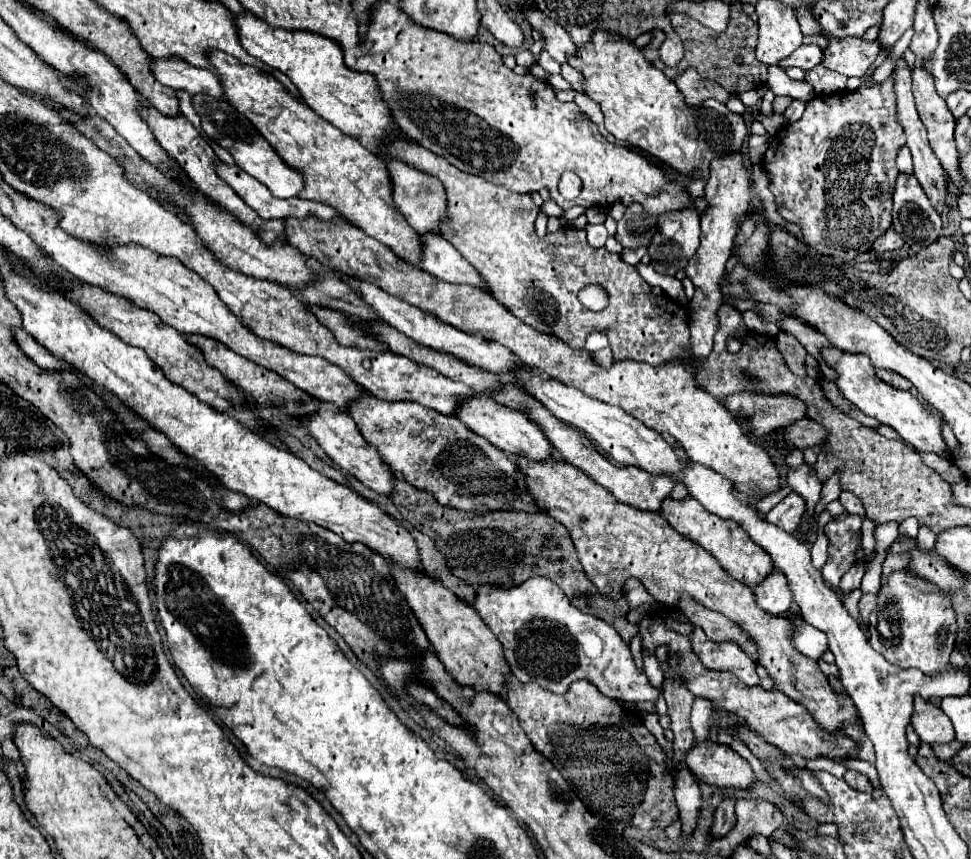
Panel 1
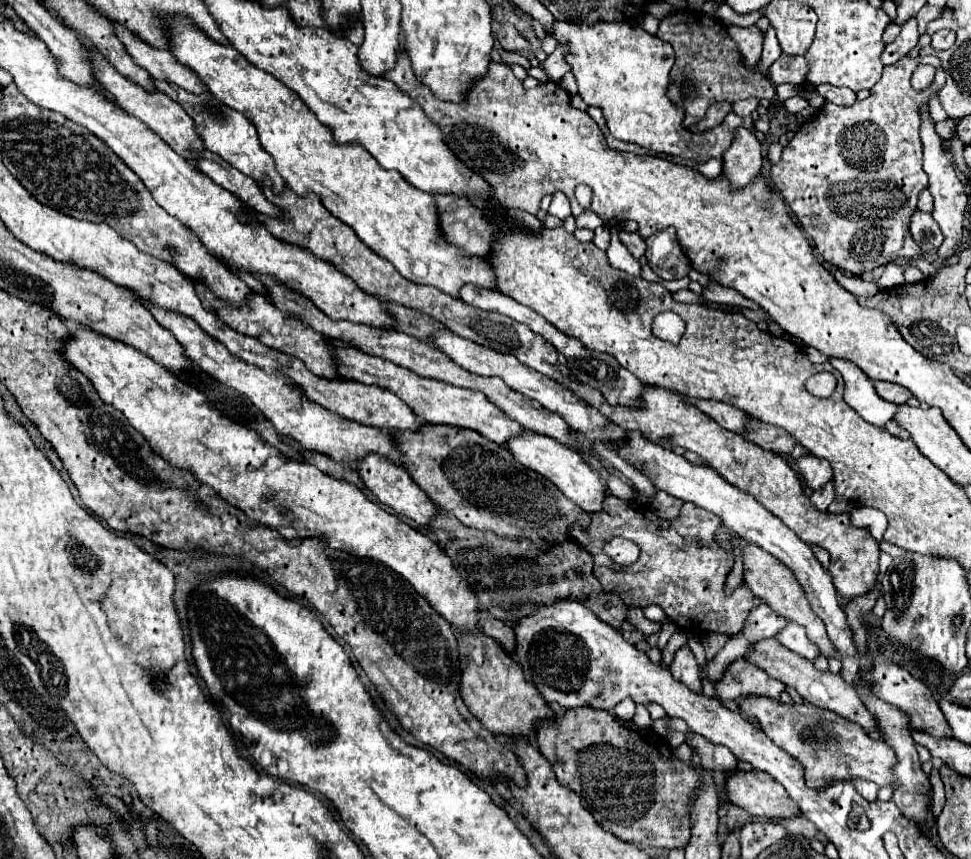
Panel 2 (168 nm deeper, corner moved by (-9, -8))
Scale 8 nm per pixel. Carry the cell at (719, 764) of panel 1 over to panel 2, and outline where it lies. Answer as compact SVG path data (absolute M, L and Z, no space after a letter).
M761 770L751 772L735 772L731 774L727 782L727 794L729 800L741 808L745 808L751 816L761 818L793 818L801 812L797 810L797 804L785 794L785 788L781 788L769 774Z

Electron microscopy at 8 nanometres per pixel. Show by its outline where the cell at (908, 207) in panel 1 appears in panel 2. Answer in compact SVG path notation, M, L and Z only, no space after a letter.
M917 210L911 218L911 234L923 252L937 250L943 242L943 234L941 234L937 222L933 220L933 216L927 212L921 212L921 210Z

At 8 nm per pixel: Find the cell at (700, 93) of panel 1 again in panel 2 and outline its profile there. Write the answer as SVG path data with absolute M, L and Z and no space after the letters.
M717 102L717 104L713 104L713 106L707 110L705 118L703 118L701 122L693 124L689 130L697 134L697 132L705 132L705 130L709 130L709 128L715 128L715 126L719 126L719 124L723 122L723 118L729 114L729 110L731 110L731 104L727 104L727 102Z

